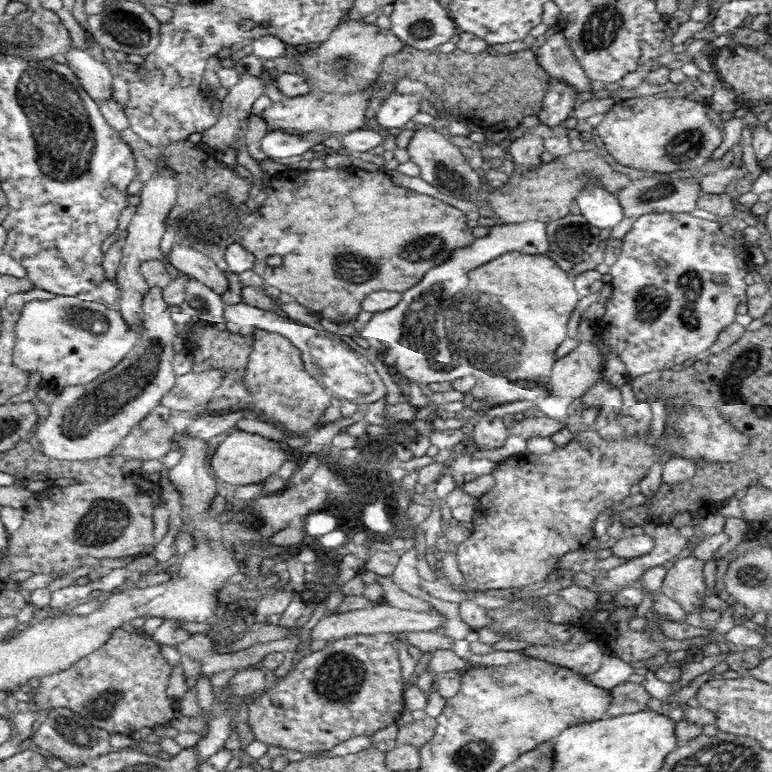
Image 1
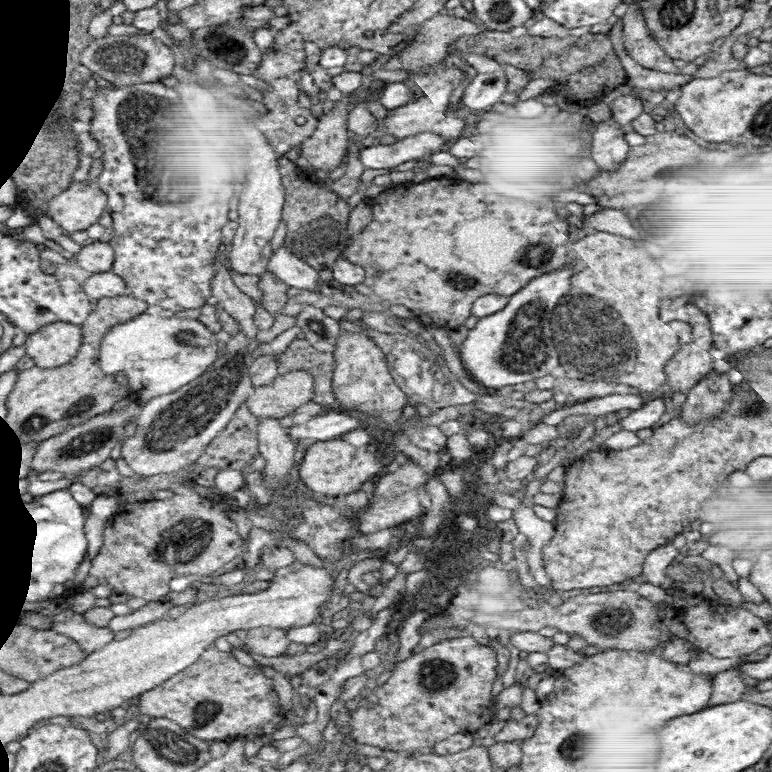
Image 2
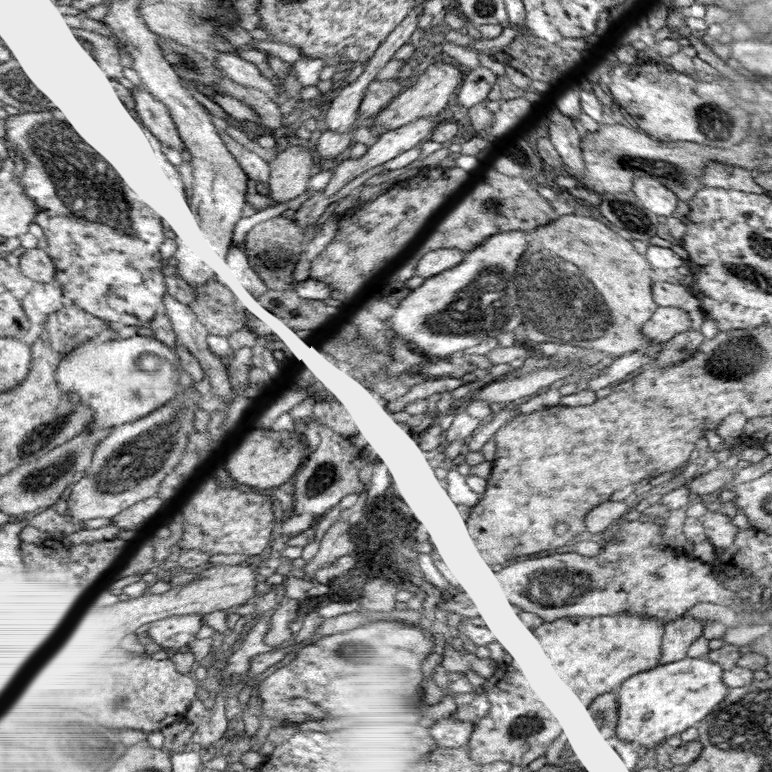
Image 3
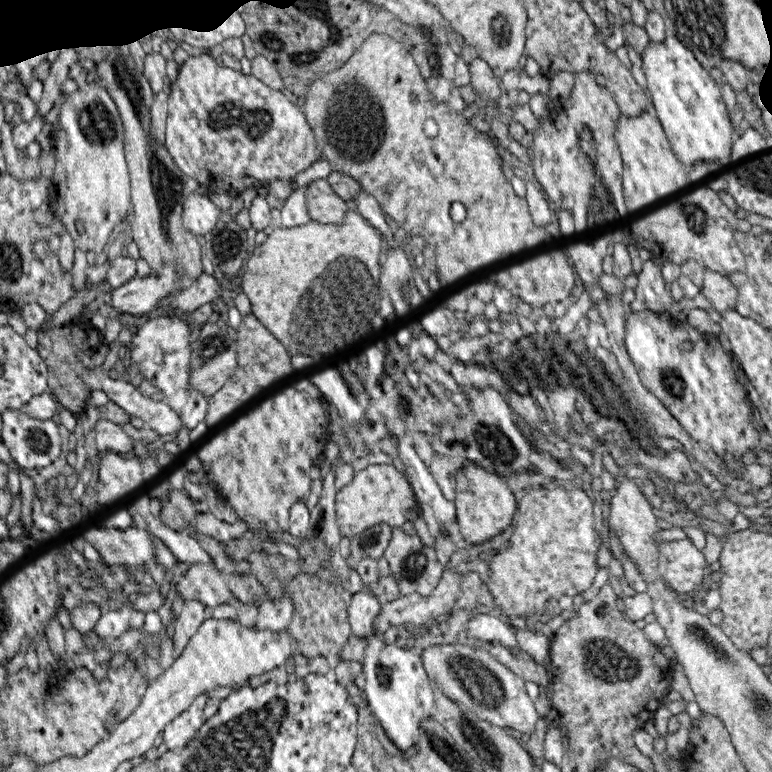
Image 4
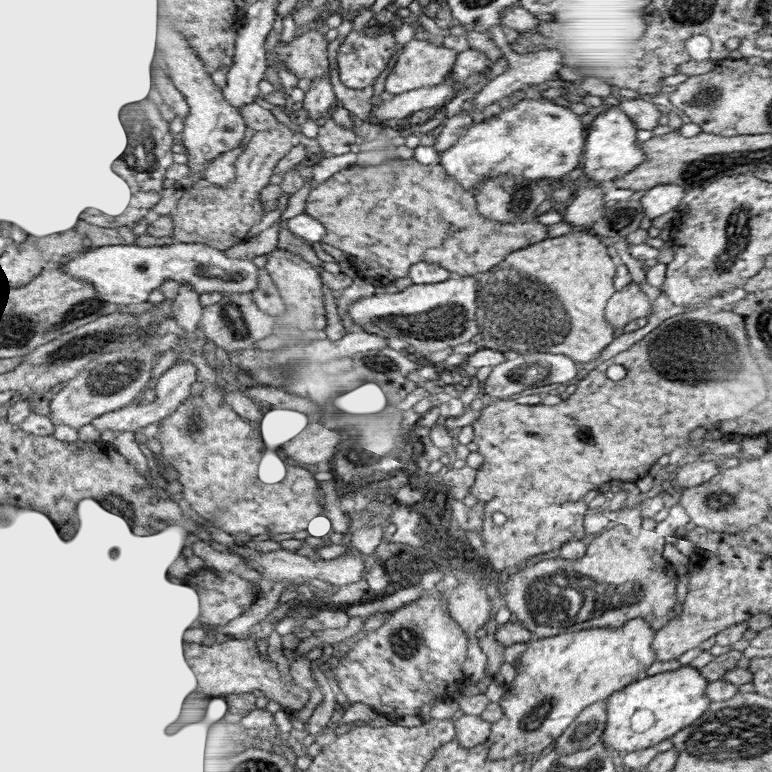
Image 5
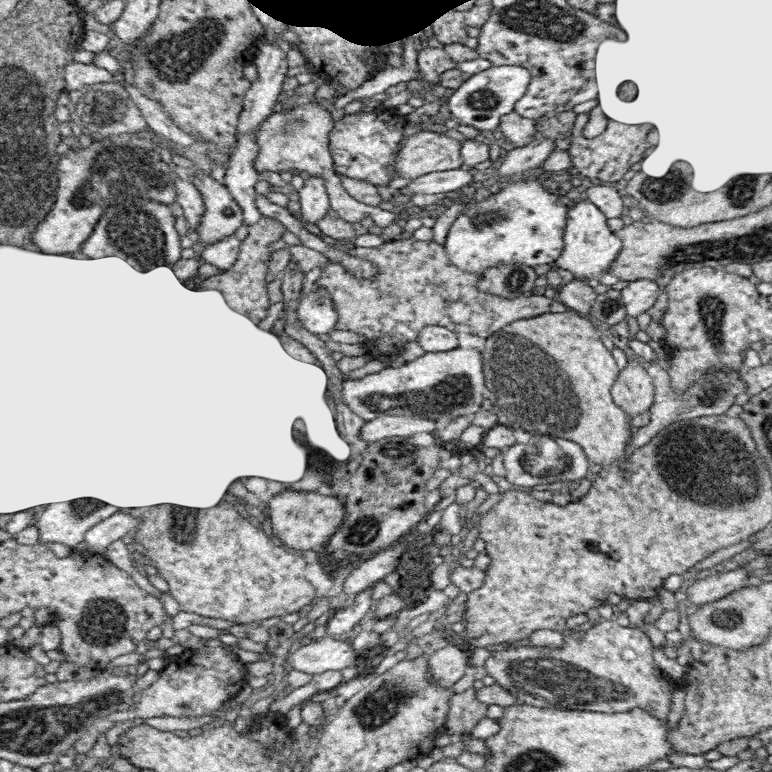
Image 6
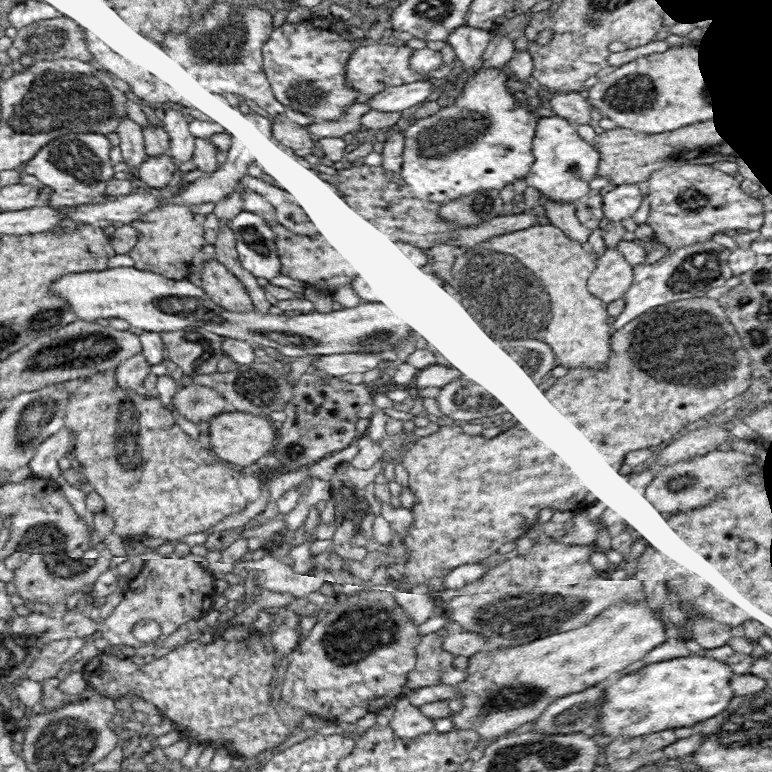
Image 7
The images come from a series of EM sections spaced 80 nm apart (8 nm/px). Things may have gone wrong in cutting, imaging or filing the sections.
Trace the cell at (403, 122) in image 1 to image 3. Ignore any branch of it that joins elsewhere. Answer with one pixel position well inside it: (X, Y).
(477, 86)

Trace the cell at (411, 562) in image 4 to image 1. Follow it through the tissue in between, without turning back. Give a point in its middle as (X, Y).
(191, 391)

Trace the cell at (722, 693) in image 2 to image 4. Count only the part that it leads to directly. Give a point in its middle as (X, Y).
(560, 34)

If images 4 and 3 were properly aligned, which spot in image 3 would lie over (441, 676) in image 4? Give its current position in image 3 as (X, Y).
(143, 431)

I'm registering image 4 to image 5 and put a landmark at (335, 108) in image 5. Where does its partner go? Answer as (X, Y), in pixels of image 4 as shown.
(157, 524)

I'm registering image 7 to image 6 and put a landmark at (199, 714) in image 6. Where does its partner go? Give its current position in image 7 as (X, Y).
(161, 637)

